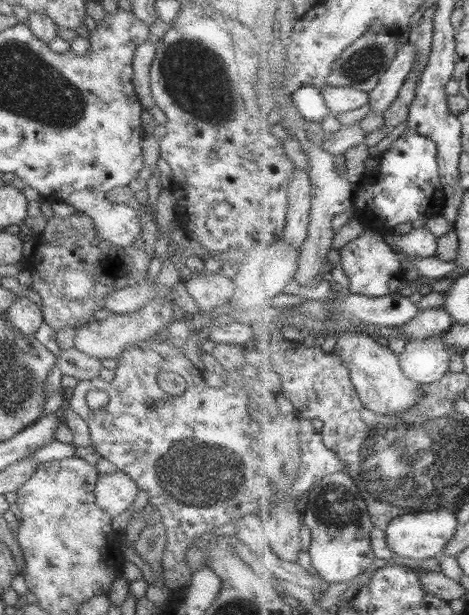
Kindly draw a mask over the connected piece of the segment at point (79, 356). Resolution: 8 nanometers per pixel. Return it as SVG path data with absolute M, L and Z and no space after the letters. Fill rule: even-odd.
M74 347L60 350L55 364L61 375L70 375L77 381L85 380L87 384L98 378L98 371L103 368L98 358L90 357Z

